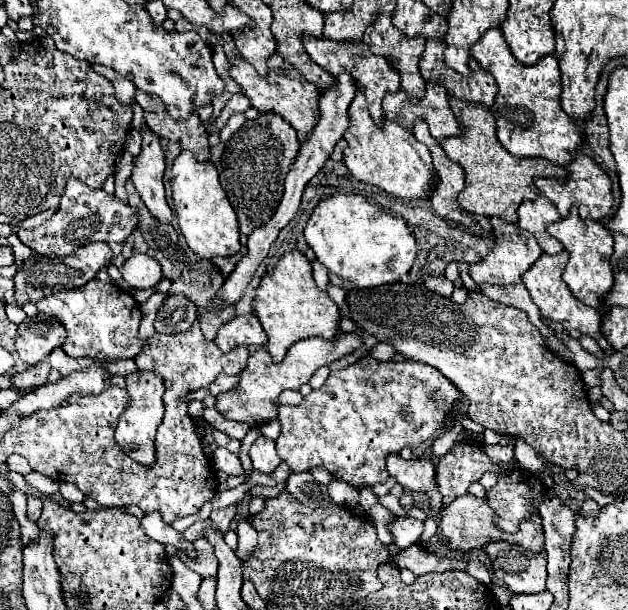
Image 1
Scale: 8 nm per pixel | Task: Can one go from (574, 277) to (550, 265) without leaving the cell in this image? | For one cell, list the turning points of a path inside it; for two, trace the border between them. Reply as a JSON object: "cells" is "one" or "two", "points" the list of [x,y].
{"cells":"two","points":[[564,249],[570,254],[568,264],[565,266],[565,271],[562,275],[565,284],[571,289],[573,296],[577,300],[602,311]]}

